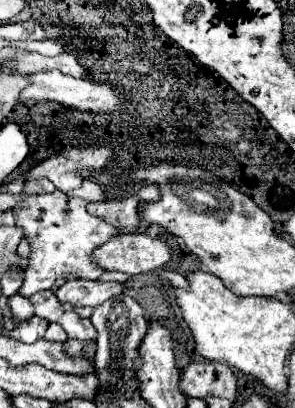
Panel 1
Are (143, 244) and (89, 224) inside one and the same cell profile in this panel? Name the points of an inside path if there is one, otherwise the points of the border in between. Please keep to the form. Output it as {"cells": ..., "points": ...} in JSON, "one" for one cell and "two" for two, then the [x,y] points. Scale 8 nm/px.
{"cells":"two","points":[[105,271],[101,269],[100,265],[95,263],[93,255],[102,244],[118,237],[121,233]]}

